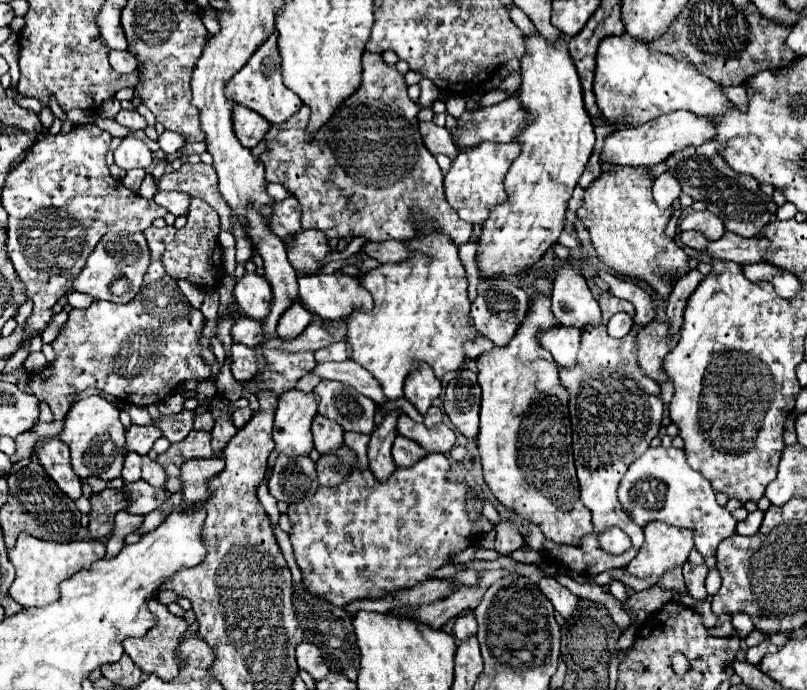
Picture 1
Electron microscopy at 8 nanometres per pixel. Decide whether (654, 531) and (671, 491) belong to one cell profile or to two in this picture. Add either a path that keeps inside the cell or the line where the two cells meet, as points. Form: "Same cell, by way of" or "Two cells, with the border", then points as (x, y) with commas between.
Two cells, with the border (643, 528), (650, 521), (663, 521), (664, 523), (668, 523), (668, 525), (675, 525), (676, 527), (689, 529), (691, 532), (695, 533), (695, 547)

